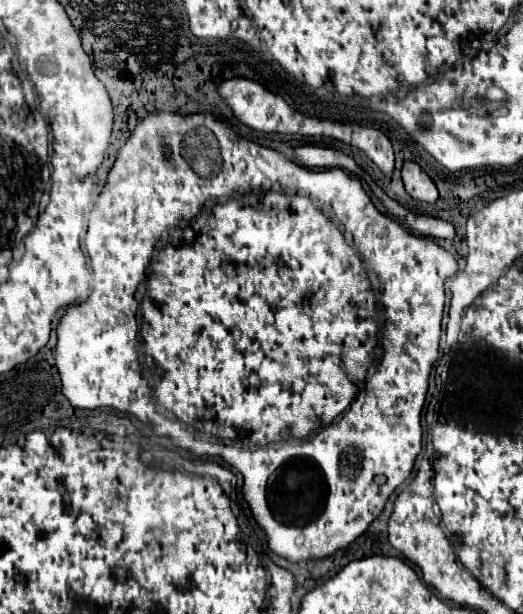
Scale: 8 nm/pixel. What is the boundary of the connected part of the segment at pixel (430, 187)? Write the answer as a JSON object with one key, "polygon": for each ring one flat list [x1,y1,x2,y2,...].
{"polygon":[[409,161,403,165,403,185,405,185,405,191,417,201,435,203,439,199,435,183,421,171,417,163]]}

